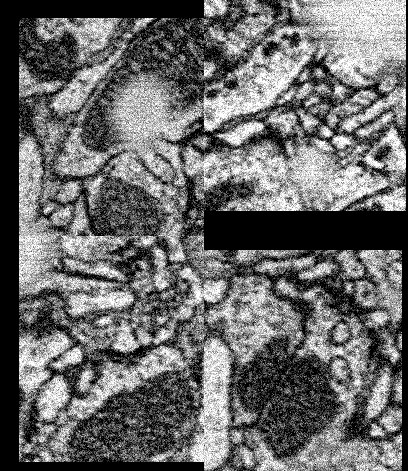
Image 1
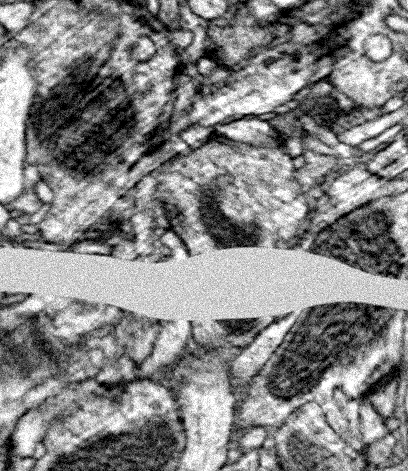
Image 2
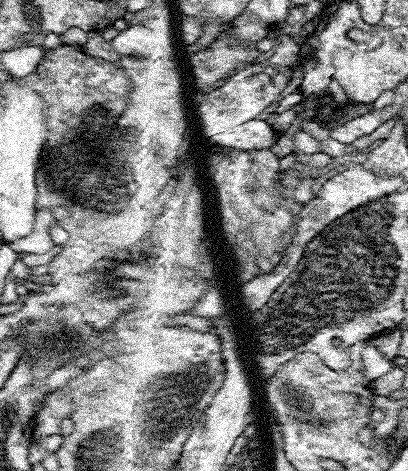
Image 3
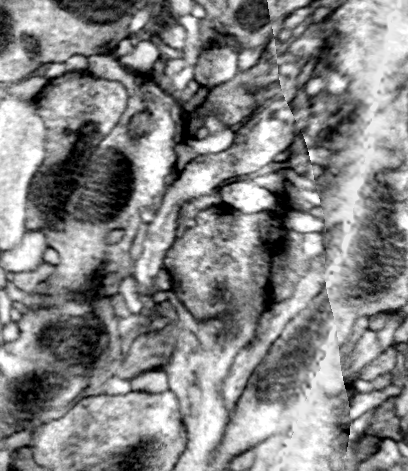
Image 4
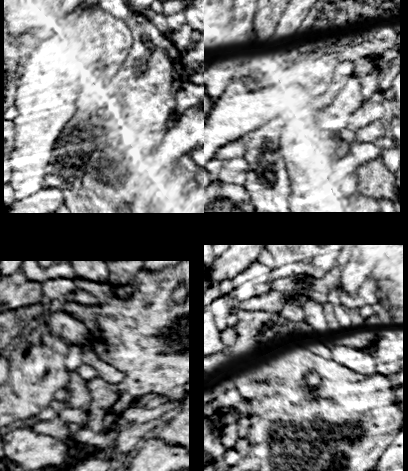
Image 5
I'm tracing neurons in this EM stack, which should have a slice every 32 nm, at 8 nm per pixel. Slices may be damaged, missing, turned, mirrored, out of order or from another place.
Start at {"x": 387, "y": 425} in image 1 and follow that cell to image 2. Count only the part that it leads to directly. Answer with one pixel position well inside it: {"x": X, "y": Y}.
{"x": 195, "y": 137}

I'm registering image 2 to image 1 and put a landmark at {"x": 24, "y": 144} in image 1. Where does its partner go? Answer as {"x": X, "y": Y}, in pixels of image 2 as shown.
{"x": 213, "y": 391}

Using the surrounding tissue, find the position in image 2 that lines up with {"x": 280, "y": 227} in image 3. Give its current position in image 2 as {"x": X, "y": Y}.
{"x": 296, "y": 215}

